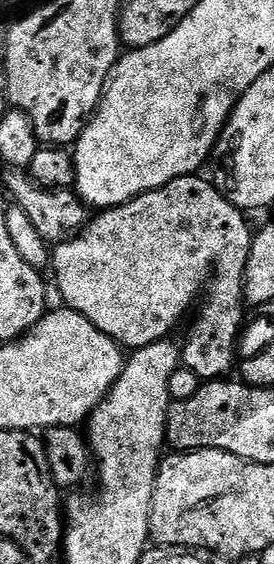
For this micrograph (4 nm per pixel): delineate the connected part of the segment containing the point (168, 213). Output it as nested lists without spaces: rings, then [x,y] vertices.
[[[200,174],[184,175],[159,189],[135,197],[130,203],[124,203],[121,207],[102,210],[94,214],[97,216],[94,219],[92,216],[73,238],[56,244],[51,251],[51,272],[53,271],[54,277],[57,278],[57,287],[61,290],[62,301],[65,302],[62,304],[68,310],[87,317],[87,321],[91,321],[95,329],[107,333],[107,337],[111,337],[125,349],[145,347],[145,335],[159,335],[162,339],[170,338],[174,334],[172,331],[176,329],[177,322],[188,313],[193,298],[197,294],[199,296],[202,294],[203,288],[212,277],[214,271],[210,268],[210,263],[213,263],[213,259],[225,259],[225,263],[229,263],[233,255],[245,255],[245,243],[253,243],[254,232],[249,231],[249,223],[245,220],[248,219],[246,212],[231,205],[231,201],[227,201],[227,197],[223,197],[223,193],[219,193],[219,189],[210,180],[208,183],[207,180],[201,178]]]

